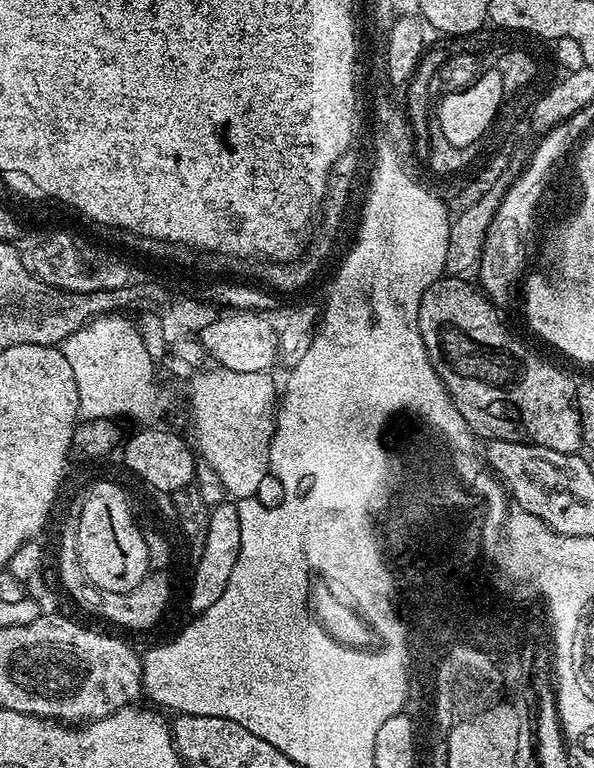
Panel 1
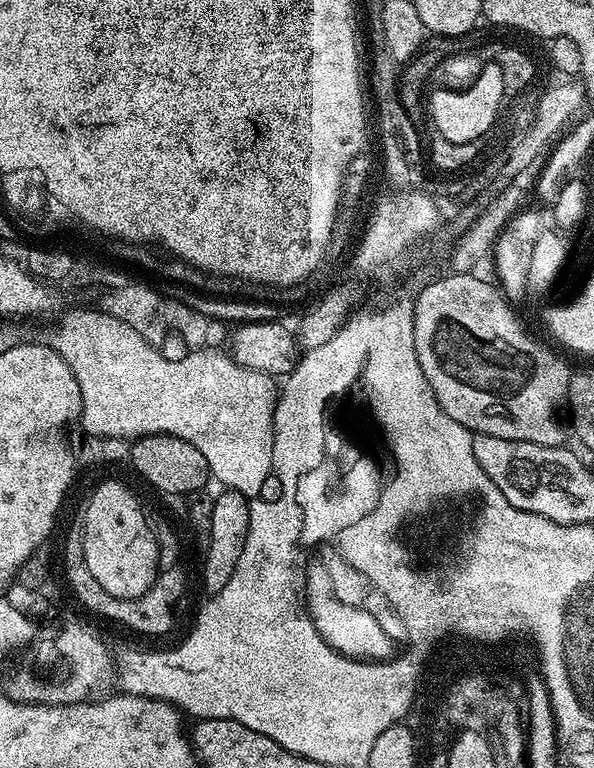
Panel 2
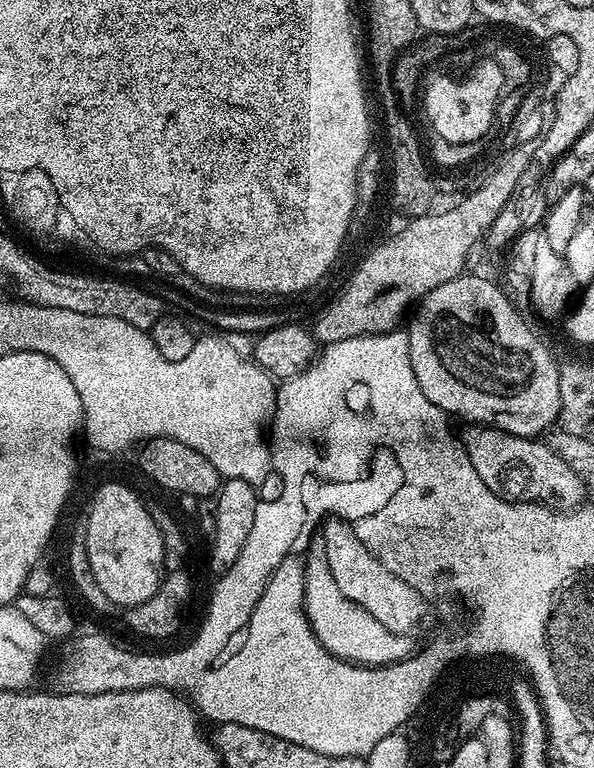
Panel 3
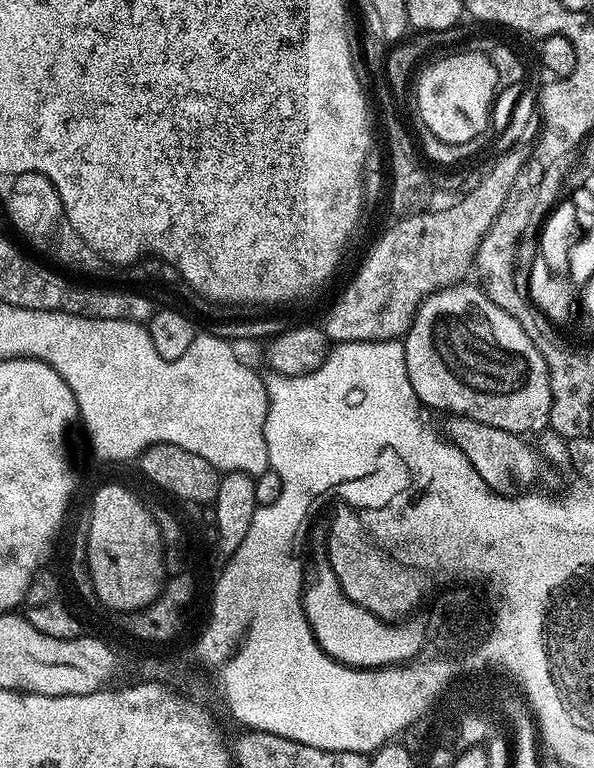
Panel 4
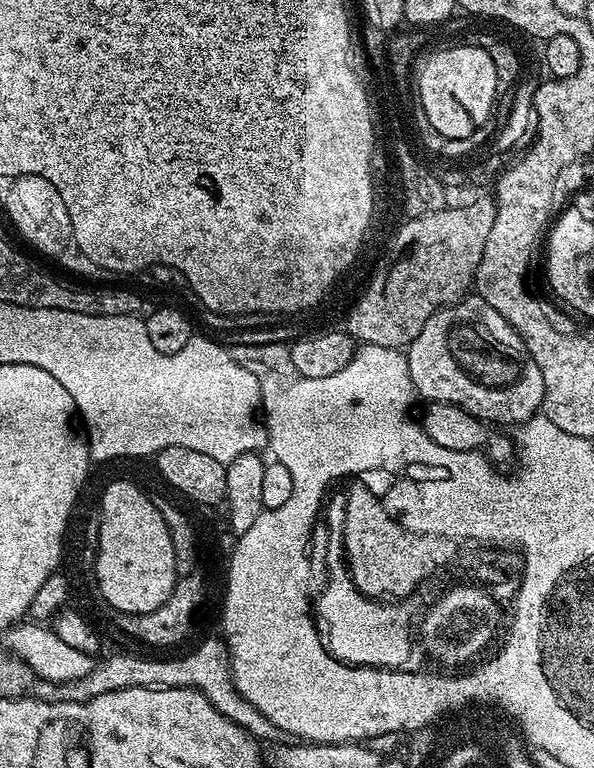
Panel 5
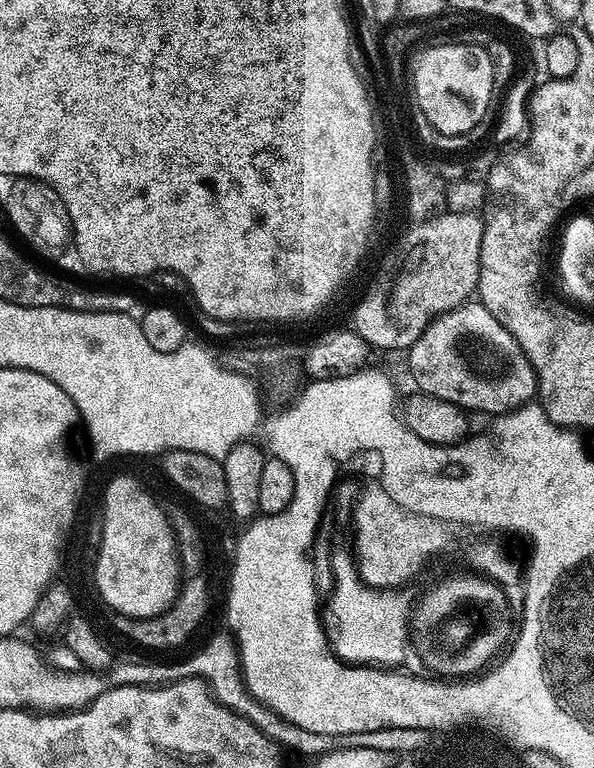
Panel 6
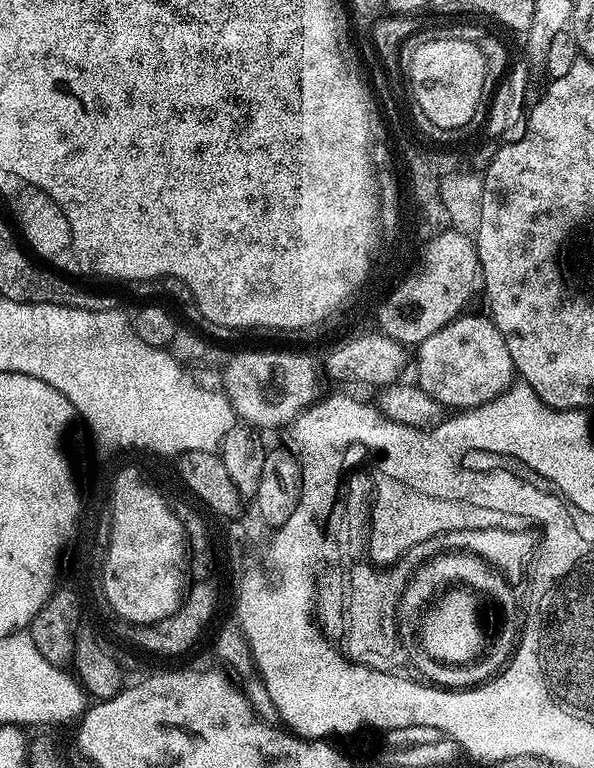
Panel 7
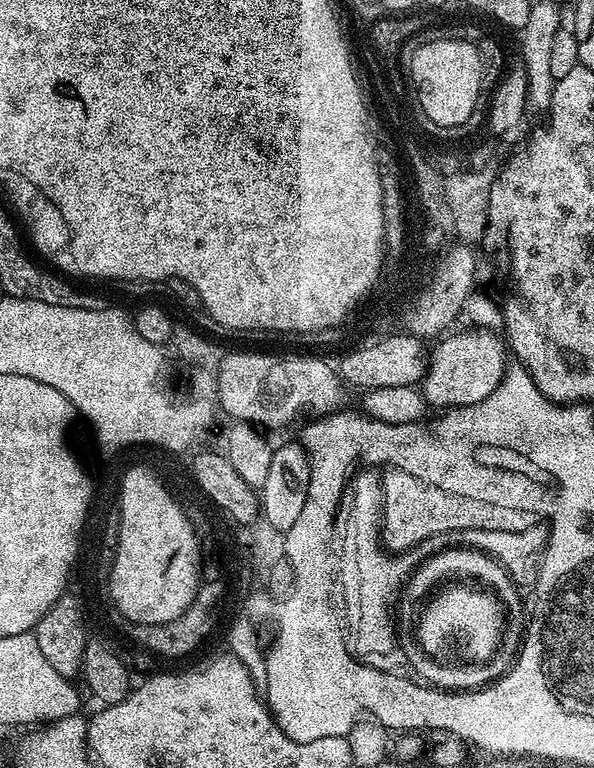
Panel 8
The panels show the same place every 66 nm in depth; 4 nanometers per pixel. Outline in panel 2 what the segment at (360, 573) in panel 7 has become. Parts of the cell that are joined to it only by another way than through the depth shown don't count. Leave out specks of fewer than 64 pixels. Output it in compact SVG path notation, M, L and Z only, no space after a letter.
M323 559L307 561L305 569L304 599L308 609L308 617L314 622L318 634L335 652L342 656L363 660L365 662L384 662L393 655L394 643L389 634L382 630L379 622L361 608L353 604L347 605L335 596L334 584L330 578L330 570Z

